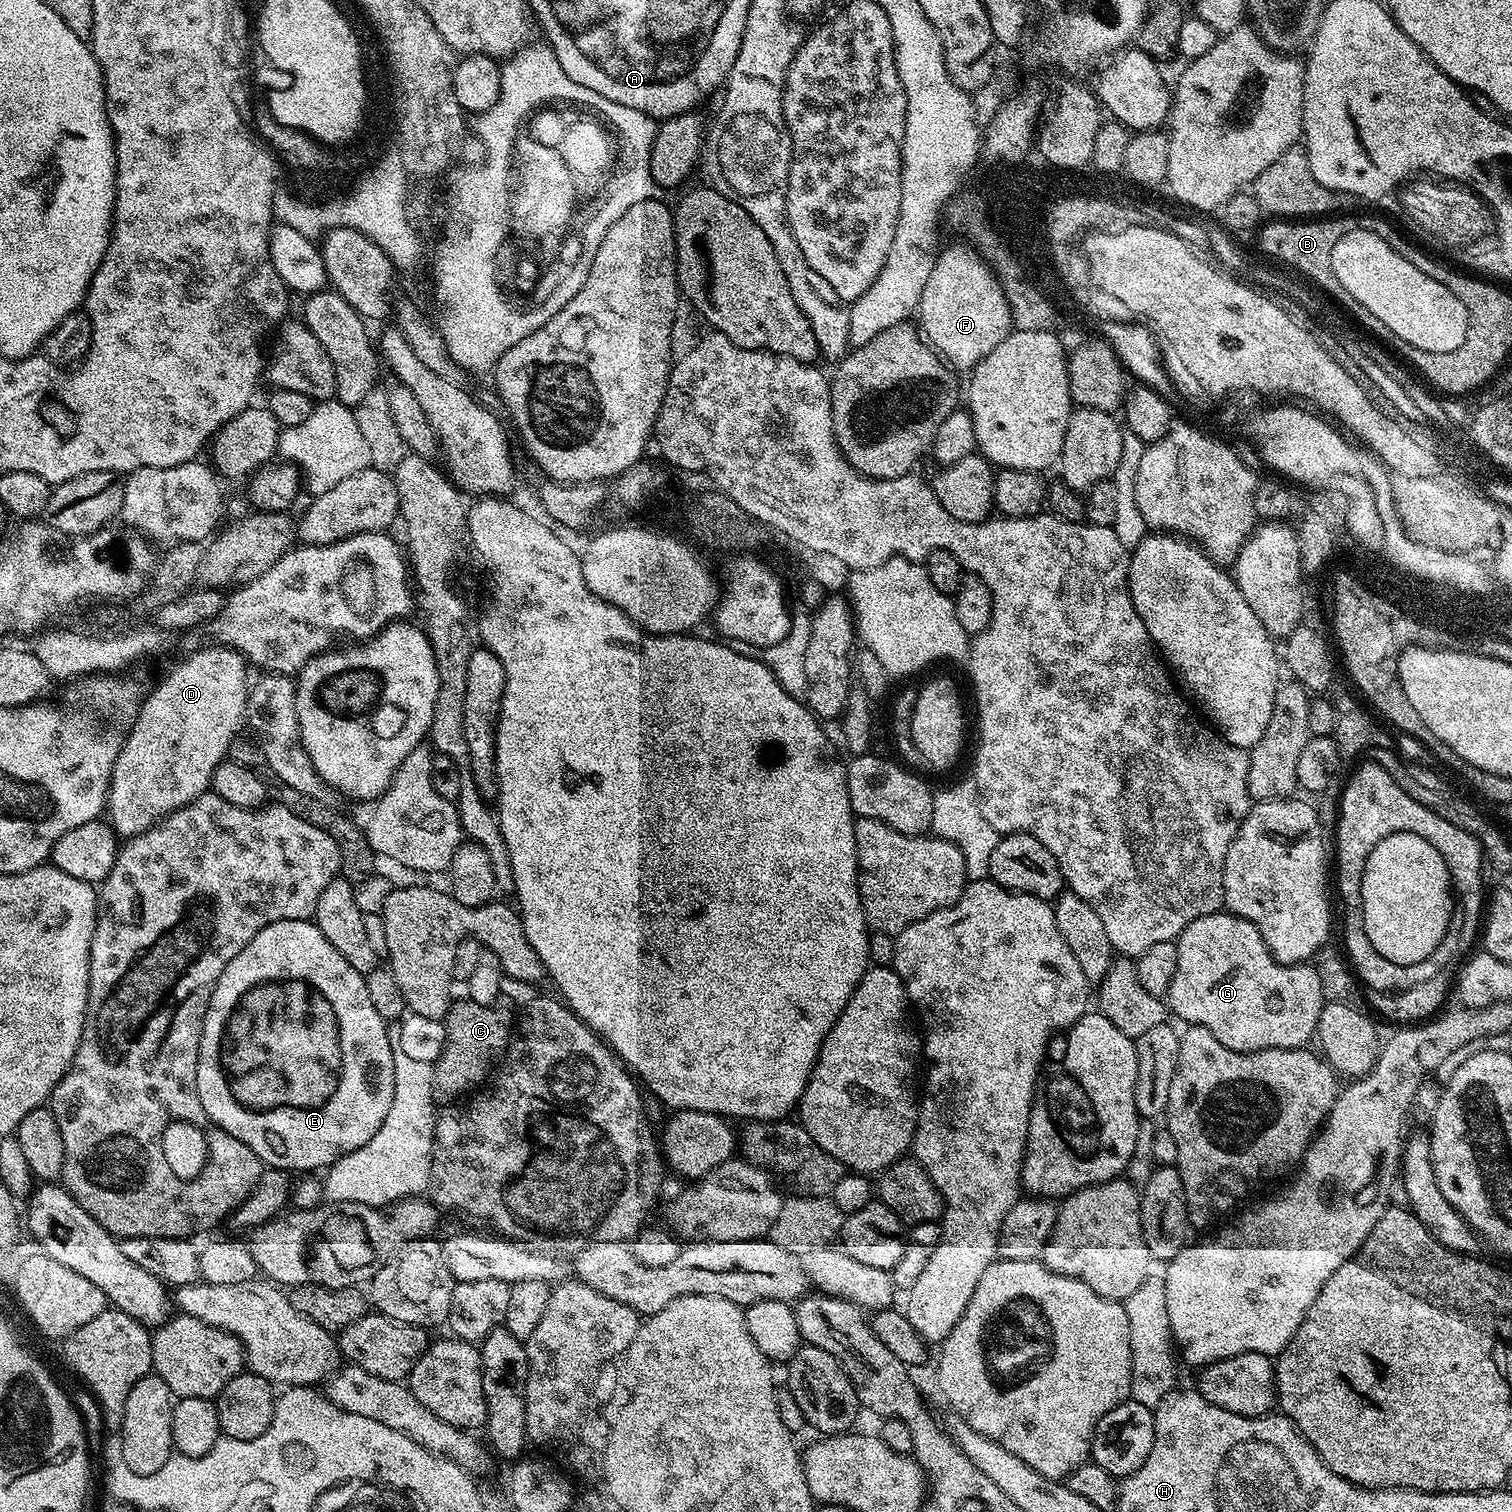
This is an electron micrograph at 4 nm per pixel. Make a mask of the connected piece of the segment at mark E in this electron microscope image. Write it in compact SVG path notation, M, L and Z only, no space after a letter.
M311 919L283 920L258 930L252 941L222 970L218 982L212 988L198 1042L198 1102L202 1102L202 1110L206 1110L213 1124L250 1146L250 1150L254 1150L257 1158L267 1167L283 1168L296 1174L320 1170L316 1168L327 1169L340 1157L366 1146L366 1142L370 1142L370 1138L374 1138L382 1126L386 1114L390 1114L390 1106L394 1102L394 1045L388 1037L389 1025L370 1002L364 979L358 970L354 970L354 966L350 966L350 962L346 962L346 958L342 958L342 954L338 954L338 950L334 950L334 946L330 946L330 942L326 942L322 930L318 930Z

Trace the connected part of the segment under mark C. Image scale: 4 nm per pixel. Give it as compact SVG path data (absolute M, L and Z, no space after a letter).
M467 998L461 1000L461 1004L460 1001L453 1003L448 1009L442 1041L444 1049L440 1052L440 1061L435 1061L434 1064L435 1091L456 1096L452 1098L460 1098L471 1093L489 1079L487 1068L492 1063L493 1067L503 1057L508 1042L514 1035L514 1012L512 1016L507 1003L475 1004Z

